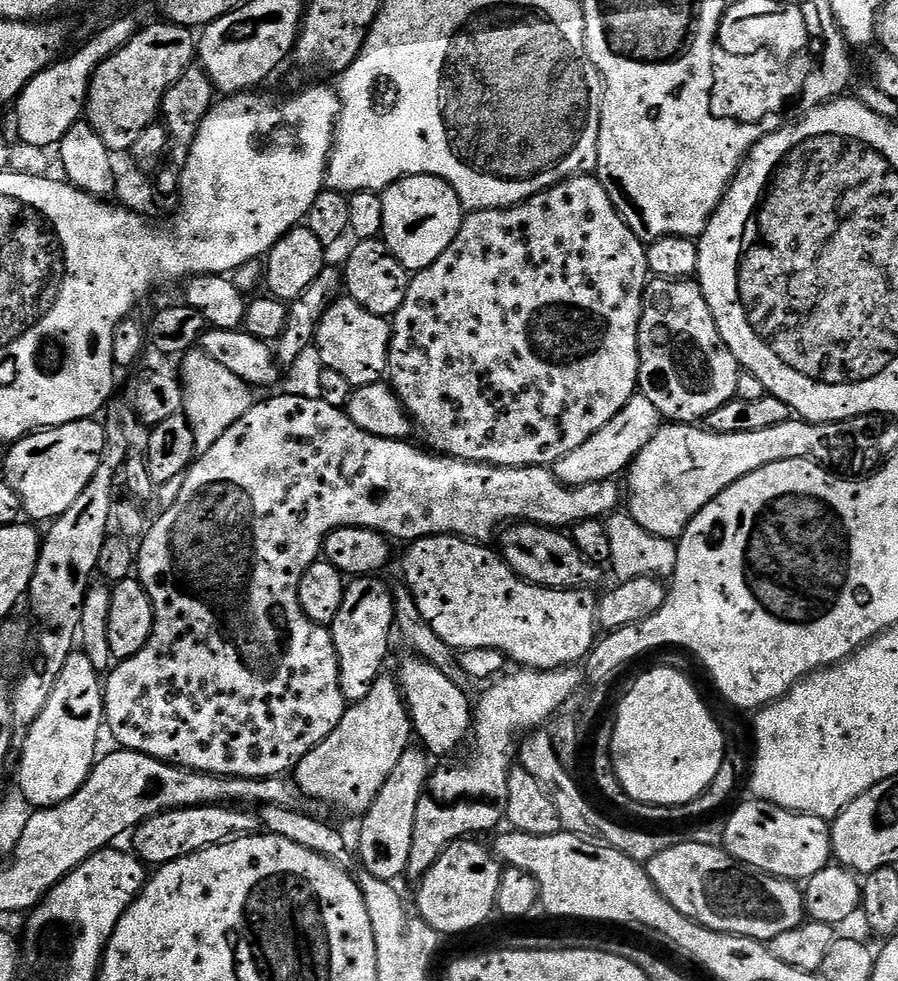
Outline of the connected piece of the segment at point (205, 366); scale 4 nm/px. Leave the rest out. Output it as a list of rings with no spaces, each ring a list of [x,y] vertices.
[[[193,350],[183,357],[180,372],[184,375],[184,388],[182,384],[182,415],[192,428],[194,442],[197,453],[210,450],[242,414],[246,414],[252,409],[254,403],[253,393],[238,378],[238,374],[230,374],[226,366],[221,366],[219,362],[214,362],[203,350]]]

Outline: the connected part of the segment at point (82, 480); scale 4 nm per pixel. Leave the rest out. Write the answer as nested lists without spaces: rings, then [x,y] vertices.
[[[93,418],[75,420],[57,428],[41,428],[31,432],[28,436],[23,436],[11,445],[5,451],[8,453],[4,456],[2,478],[12,487],[14,494],[18,494],[24,507],[23,515],[32,522],[37,522],[36,520],[53,522],[64,515],[94,478],[95,471],[98,470],[99,459],[102,458],[103,444],[104,425],[99,419]]]

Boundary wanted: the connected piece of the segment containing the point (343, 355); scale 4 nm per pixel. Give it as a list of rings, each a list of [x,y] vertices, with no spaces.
[[[339,298],[326,310],[317,326],[314,352],[320,355],[323,367],[342,374],[353,389],[367,384],[378,384],[388,371],[388,351],[392,341],[392,326],[385,317],[370,314],[358,302],[350,298]]]

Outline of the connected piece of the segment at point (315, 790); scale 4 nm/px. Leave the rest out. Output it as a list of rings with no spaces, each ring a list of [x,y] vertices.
[[[382,674],[376,679],[366,698],[345,707],[342,722],[297,762],[294,784],[301,797],[309,796],[328,808],[337,808],[356,818],[368,811],[387,776],[414,740],[412,719],[408,717],[408,706],[400,693],[400,681],[395,675],[388,675]]]

